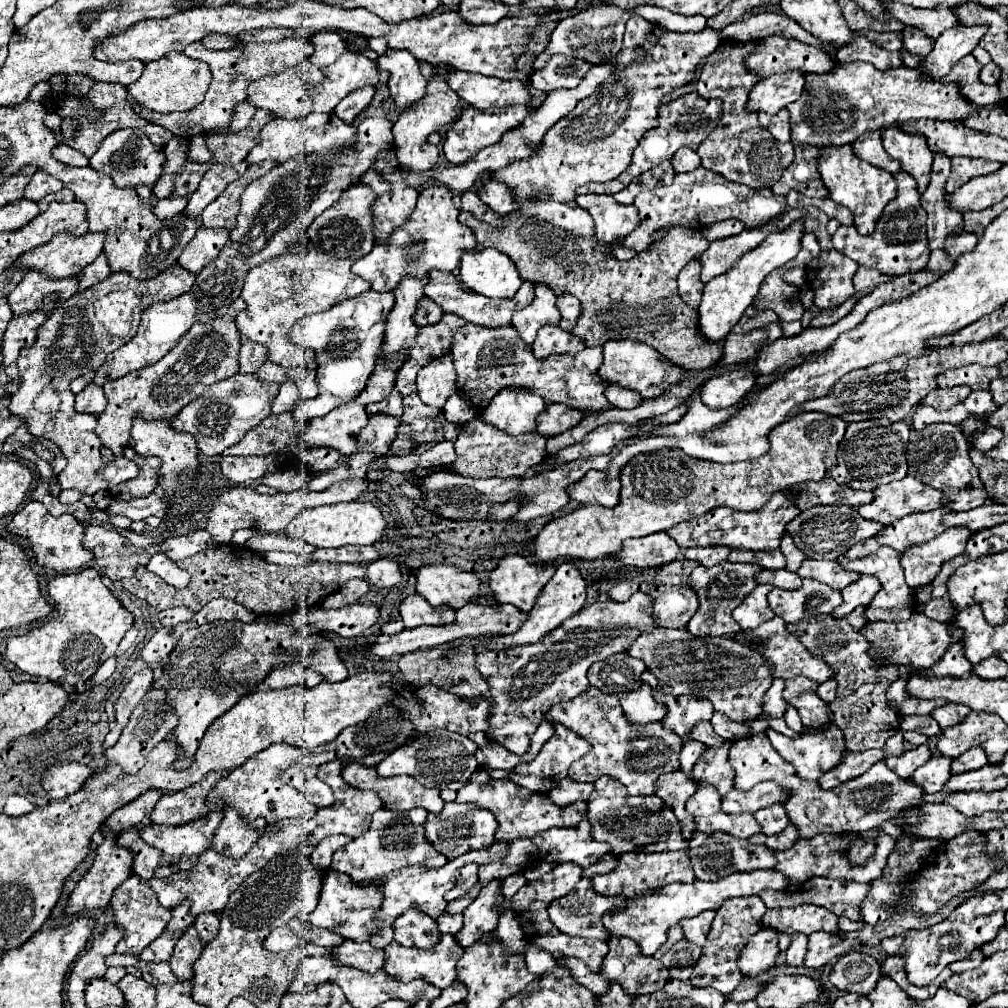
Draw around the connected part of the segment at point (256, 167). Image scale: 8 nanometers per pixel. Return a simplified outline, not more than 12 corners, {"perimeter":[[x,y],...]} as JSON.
{"perimeter":[[276,162],[250,164],[206,206],[204,228],[236,228],[240,196]]}

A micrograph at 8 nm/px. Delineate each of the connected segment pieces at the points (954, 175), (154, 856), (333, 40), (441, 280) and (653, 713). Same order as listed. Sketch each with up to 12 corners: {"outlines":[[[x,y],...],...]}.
{"outlines":[[[956,156],[946,194],[952,194],[970,178],[992,174],[1000,162]],[[138,830],[118,836],[118,846],[132,852],[132,872],[148,882],[160,852]],[[316,32],[310,62],[328,66],[346,52],[340,32]],[[432,270],[426,296],[466,322],[496,328],[532,302],[532,282],[512,300],[462,290],[452,272]],[[642,684],[620,700],[628,720],[648,724],[662,720],[662,704]]]}

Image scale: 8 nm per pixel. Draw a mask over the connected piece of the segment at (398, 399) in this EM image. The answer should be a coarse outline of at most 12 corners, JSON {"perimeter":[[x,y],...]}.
{"perimeter":[[394,388],[388,398],[368,406],[366,412],[402,416],[402,396]]}

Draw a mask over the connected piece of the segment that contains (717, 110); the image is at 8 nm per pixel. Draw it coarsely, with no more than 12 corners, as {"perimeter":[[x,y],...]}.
{"perimeter":[[692,92],[660,106],[630,168],[580,194],[616,194],[636,176],[714,132],[722,100]]}

